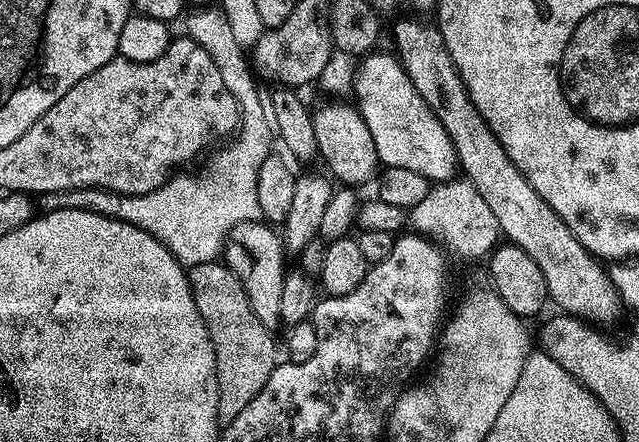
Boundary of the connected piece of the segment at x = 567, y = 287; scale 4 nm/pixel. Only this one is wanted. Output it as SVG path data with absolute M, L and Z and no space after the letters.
M401 19L393 27L393 43L397 46L395 54L407 77L411 77L411 85L419 89L419 97L427 101L431 113L435 113L443 129L447 129L447 137L451 137L457 165L464 178L479 191L488 208L495 213L501 235L523 249L523 253L539 265L549 290L549 299L557 302L564 314L575 315L594 325L605 325L608 319L615 318L621 311L618 284L609 280L598 260L578 241L575 233L563 225L559 213L555 213L555 209L551 209L551 205L531 189L531 181L519 173L515 161L507 157L503 145L499 145L499 137L491 133L487 121L483 121L483 113L475 109L475 101L471 101L463 85L463 77L455 69L451 53L447 53L441 30L432 22Z

